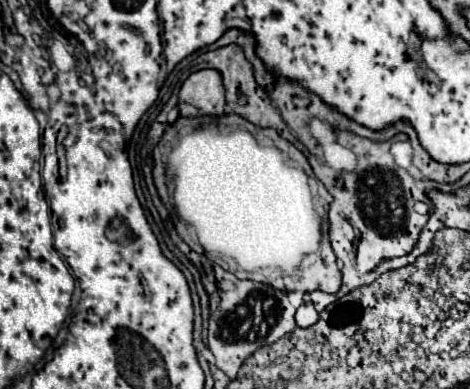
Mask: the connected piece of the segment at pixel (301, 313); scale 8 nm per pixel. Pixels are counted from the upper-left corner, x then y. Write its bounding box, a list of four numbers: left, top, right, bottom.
[296,302,318,328]

